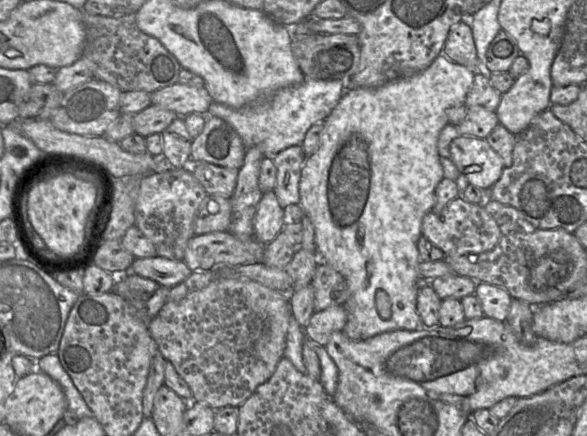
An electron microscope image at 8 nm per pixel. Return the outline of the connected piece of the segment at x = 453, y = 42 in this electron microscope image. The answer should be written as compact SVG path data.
M460 21L452 26L442 54L451 61L472 70L475 75L480 73L472 29L465 22Z

